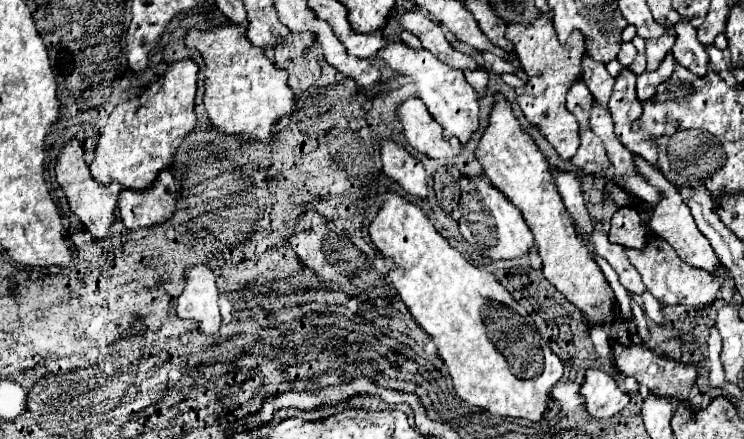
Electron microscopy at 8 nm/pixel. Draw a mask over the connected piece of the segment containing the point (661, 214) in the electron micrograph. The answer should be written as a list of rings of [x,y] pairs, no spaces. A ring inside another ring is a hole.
[[[640,160],[640,168],[644,168],[644,172],[648,172],[648,180],[652,180],[652,184],[656,184],[656,188],[660,188],[660,192],[664,192],[664,200],[660,200],[660,204],[656,204],[652,218],[648,222],[650,232],[654,236],[660,236],[662,240],[666,240],[686,264],[708,270],[708,272],[716,272],[716,274],[723,273],[720,260],[716,258],[708,238],[702,236],[702,232],[696,228],[696,222],[692,220],[692,214],[690,214],[688,206],[684,204],[682,196],[676,192],[676,188],[660,172],[656,172],[656,168],[648,168],[648,164],[644,164],[644,160]]]

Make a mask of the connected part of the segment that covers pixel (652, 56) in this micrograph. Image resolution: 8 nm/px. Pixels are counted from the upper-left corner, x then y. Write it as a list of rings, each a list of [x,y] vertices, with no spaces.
[[[662,36],[660,40],[646,42],[648,70],[656,70],[662,64],[662,60],[666,58],[666,54],[672,50],[672,46],[674,46],[674,38],[670,38],[670,36]]]

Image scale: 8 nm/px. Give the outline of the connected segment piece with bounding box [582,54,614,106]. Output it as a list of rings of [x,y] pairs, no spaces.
[[[586,54],[582,70],[584,70],[584,82],[588,84],[588,90],[592,92],[594,100],[602,106],[608,106],[608,100],[610,100],[612,88],[614,88],[614,78],[608,74],[604,64],[596,64],[596,62],[588,60],[588,54]]]

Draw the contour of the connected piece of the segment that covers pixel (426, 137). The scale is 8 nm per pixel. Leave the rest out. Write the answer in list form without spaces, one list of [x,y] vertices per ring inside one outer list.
[[[406,100],[398,108],[398,116],[404,124],[404,136],[408,144],[428,158],[446,158],[460,154],[458,140],[444,140],[440,124],[432,118],[422,100]]]

